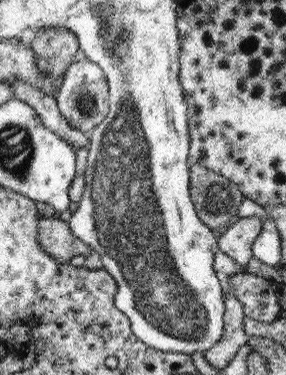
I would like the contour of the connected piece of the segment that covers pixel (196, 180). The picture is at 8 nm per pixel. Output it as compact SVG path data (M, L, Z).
M189 163L189 199L197 219L211 231L227 224L243 200L241 191L217 172Z

